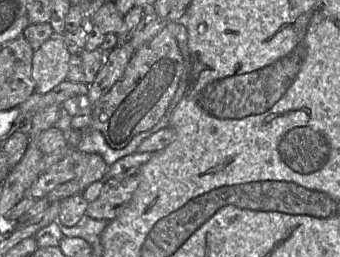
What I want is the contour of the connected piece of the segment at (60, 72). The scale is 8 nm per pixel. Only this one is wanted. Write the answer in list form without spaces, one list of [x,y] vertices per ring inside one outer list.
[[[53,35],[34,51],[32,77],[36,93],[48,93],[67,79],[70,57],[63,36],[60,35]]]

